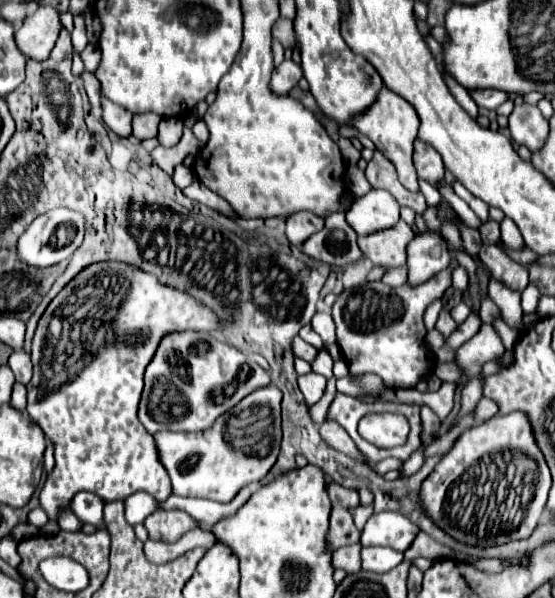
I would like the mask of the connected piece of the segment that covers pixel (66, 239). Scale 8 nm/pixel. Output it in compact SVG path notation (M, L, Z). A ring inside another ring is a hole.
M63 207L63 209L53 209L49 213L39 215L29 225L29 229L21 235L17 249L19 249L21 261L25 261L27 265L49 267L63 259L69 259L73 255L73 251L83 243L83 237L85 237L85 217L77 211Z

